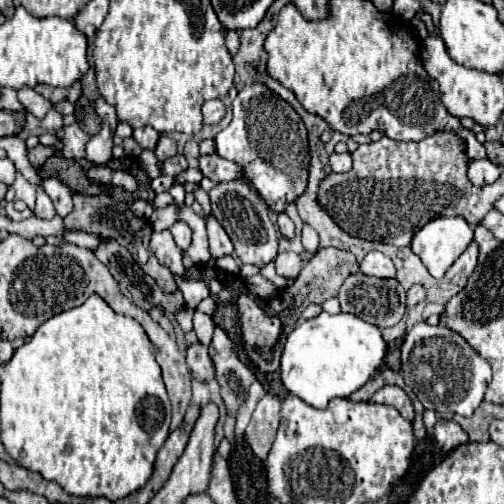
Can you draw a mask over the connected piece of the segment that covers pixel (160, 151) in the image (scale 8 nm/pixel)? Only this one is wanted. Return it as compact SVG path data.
M159 136L155 154L157 154L157 158L159 158L161 162L163 162L165 158L169 158L169 156L175 156L175 154L177 154L177 144L175 144L175 140L171 140L171 138L167 138L167 136Z

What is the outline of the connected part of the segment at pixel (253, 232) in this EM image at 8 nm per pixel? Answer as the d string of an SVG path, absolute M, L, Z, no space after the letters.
M229 180L229 182L219 182L207 194L211 200L213 216L219 220L219 224L229 234L229 238L235 246L235 252L243 264L255 264L261 268L267 262L275 260L275 256L277 256L277 230L269 220L267 204L259 198L257 192L251 190L251 186L247 186L241 180Z

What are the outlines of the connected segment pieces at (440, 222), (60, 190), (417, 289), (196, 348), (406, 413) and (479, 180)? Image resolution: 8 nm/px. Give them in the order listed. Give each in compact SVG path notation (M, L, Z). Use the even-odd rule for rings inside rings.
M435 218L411 240L411 250L421 258L433 278L441 278L473 240L473 228L463 218Z
M47 178L47 180L43 180L43 188L49 194L49 198L53 200L55 210L61 218L65 218L67 214L73 212L73 194L63 182L59 182L57 178Z
M413 286L413 288L409 288L409 290L407 290L407 308L413 308L417 302L425 300L425 296L427 296L427 292L425 292L423 286Z
M195 342L187 348L187 366L197 380L211 380L215 376L213 362L209 358L209 348Z
M383 386L379 392L375 392L371 396L371 402L375 404L387 404L387 406L393 406L401 412L401 416L405 420L413 420L413 406L411 406L411 400L407 398L407 394L399 388L399 386Z
M473 160L469 164L469 180L471 184L475 186L487 186L487 184L493 184L499 180L501 176L501 170L497 164L493 164L491 160Z

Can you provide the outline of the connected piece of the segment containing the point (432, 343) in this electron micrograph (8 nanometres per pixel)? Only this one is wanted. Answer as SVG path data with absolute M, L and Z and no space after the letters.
M417 322L407 332L401 346L401 376L425 410L471 416L483 402L491 378L491 366L451 328Z

